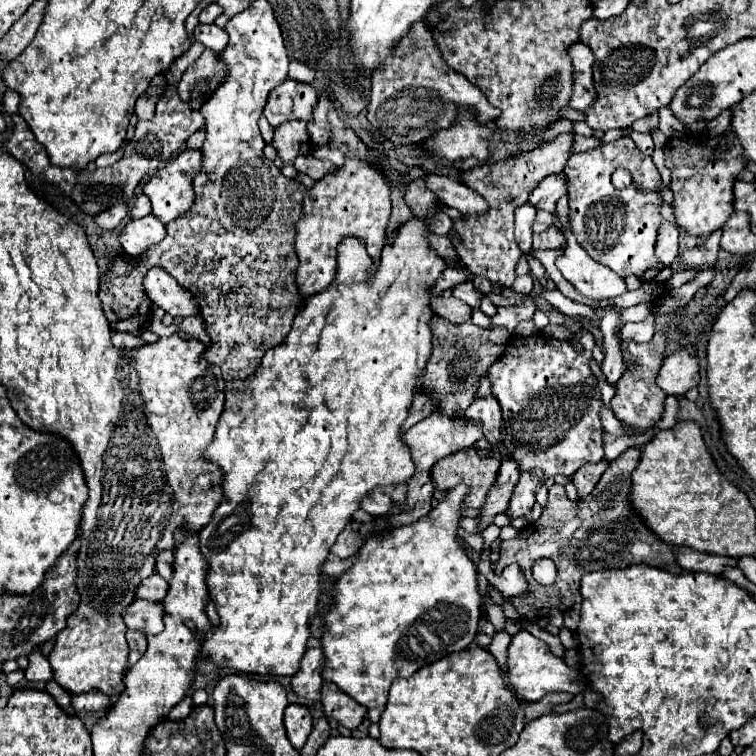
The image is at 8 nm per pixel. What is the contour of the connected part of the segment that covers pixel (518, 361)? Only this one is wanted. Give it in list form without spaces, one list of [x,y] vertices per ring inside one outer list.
[[[535,333],[531,337],[513,335],[505,347],[505,353],[493,367],[489,369],[491,391],[501,403],[505,427],[501,427],[501,437],[511,457],[517,459],[521,467],[521,479],[511,495],[509,509],[505,511],[509,517],[525,517],[533,503],[535,493],[541,489],[543,481],[555,475],[571,477],[585,463],[599,463],[603,459],[603,425],[601,425],[601,393],[599,381],[591,371],[591,355],[585,351],[577,351],[571,341],[559,341]]]

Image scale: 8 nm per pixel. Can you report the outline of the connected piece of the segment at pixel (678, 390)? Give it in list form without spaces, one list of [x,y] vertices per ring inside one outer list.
[[[681,349],[665,357],[657,385],[667,395],[685,395],[691,387],[699,385],[699,363],[691,349]]]

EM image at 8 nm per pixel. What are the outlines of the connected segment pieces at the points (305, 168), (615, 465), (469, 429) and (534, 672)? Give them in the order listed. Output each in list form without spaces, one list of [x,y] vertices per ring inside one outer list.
[[[299,155],[293,165],[295,165],[295,169],[297,169],[299,173],[305,173],[305,175],[313,177],[315,181],[321,179],[321,175],[327,175],[329,171],[333,171],[333,163],[329,163],[329,161],[319,161],[319,159],[307,159],[307,157],[303,157],[303,155]]]
[[[629,447],[625,453],[609,463],[593,493],[587,499],[579,499],[577,505],[567,499],[563,485],[553,485],[548,492],[543,517],[535,523],[529,523],[519,533],[527,537],[515,537],[501,543],[501,559],[495,563],[495,573],[499,575],[509,563],[519,563],[523,571],[529,571],[529,567],[533,567],[539,557],[557,559],[557,581],[551,589],[555,589],[555,605],[559,595],[561,607],[565,609],[573,603],[573,597],[579,595],[579,579],[585,573],[593,571],[593,567],[621,569],[629,567],[629,563],[647,563],[651,567],[681,573],[681,567],[673,559],[671,547],[645,525],[645,521],[629,501],[631,473],[639,465],[639,461],[641,449]]]
[[[431,413],[429,417],[425,417],[423,421],[419,421],[417,425],[413,425],[407,433],[405,433],[405,443],[411,447],[411,451],[413,451],[413,461],[415,461],[415,467],[417,467],[417,471],[415,471],[415,475],[413,475],[413,479],[409,479],[409,489],[421,489],[423,491],[423,495],[421,495],[421,501],[425,503],[425,499],[427,499],[427,495],[429,495],[429,489],[431,487],[435,487],[433,485],[433,479],[431,479],[431,469],[433,469],[433,465],[439,461],[439,459],[443,459],[443,457],[447,457],[447,455],[453,455],[453,453],[457,453],[457,451],[465,451],[467,447],[471,447],[477,439],[481,439],[483,437],[483,431],[481,431],[483,427],[481,427],[481,423],[473,423],[473,421],[469,421],[469,419],[465,419],[465,415],[453,415],[451,419],[449,417],[445,417],[443,413]]]
[[[521,629],[517,635],[513,635],[511,645],[509,645],[509,681],[515,687],[517,697],[523,697],[527,701],[539,701],[547,693],[553,691],[565,691],[565,693],[581,693],[583,683],[579,681],[579,673],[571,667],[567,667],[565,661],[555,657],[549,649],[549,645],[529,631]]]

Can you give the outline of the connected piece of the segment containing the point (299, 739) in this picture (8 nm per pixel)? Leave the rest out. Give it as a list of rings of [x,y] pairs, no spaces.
[[[291,703],[285,709],[285,729],[287,729],[287,737],[295,749],[301,749],[305,745],[305,741],[311,733],[311,727],[313,727],[313,719],[305,705]]]

